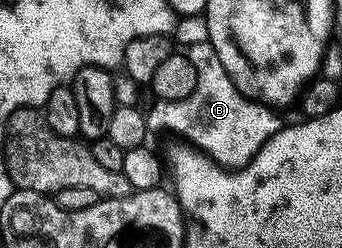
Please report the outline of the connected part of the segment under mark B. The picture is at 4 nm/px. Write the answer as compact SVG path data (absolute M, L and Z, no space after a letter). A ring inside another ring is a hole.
M195 42L186 47L185 53L193 68L197 68L197 88L193 88L185 100L156 101L155 107L146 111L148 131L152 135L162 130L176 134L179 137L176 139L190 144L226 169L238 170L247 166L263 145L283 129L285 122L279 119L280 111L243 95L233 84L229 72L225 72L225 64L221 64L210 42Z

